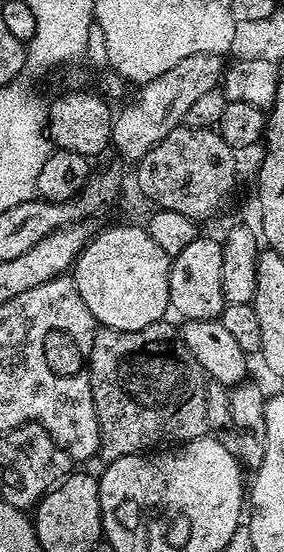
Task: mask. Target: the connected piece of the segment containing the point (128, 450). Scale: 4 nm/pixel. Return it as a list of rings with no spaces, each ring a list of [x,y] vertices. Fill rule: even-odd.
[[[161,321],[137,331],[97,330],[88,358],[88,376],[98,413],[101,460],[138,455],[161,445],[189,443],[209,434],[204,370],[190,357],[177,328],[166,324]]]

